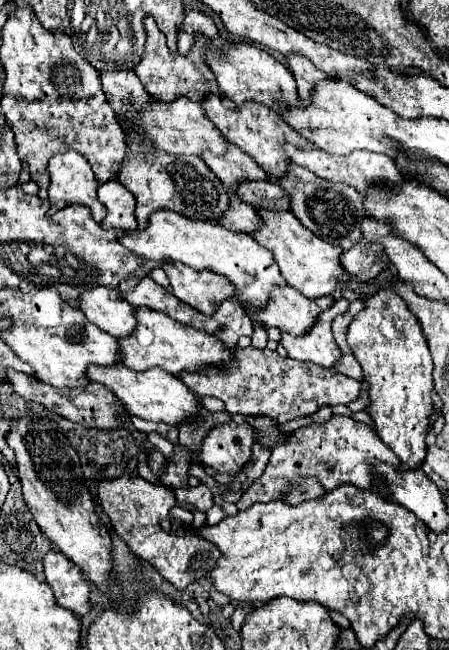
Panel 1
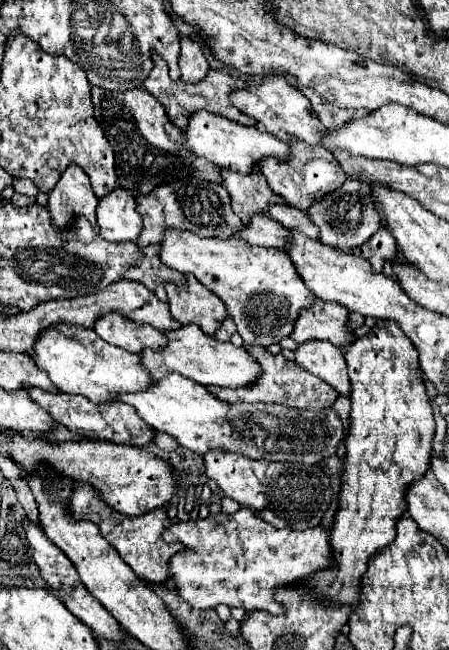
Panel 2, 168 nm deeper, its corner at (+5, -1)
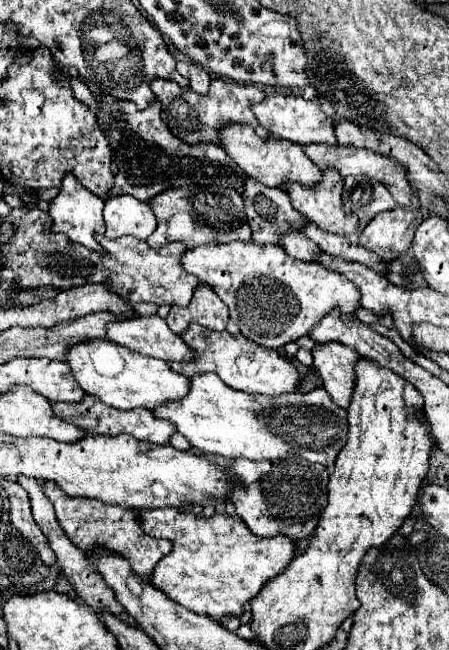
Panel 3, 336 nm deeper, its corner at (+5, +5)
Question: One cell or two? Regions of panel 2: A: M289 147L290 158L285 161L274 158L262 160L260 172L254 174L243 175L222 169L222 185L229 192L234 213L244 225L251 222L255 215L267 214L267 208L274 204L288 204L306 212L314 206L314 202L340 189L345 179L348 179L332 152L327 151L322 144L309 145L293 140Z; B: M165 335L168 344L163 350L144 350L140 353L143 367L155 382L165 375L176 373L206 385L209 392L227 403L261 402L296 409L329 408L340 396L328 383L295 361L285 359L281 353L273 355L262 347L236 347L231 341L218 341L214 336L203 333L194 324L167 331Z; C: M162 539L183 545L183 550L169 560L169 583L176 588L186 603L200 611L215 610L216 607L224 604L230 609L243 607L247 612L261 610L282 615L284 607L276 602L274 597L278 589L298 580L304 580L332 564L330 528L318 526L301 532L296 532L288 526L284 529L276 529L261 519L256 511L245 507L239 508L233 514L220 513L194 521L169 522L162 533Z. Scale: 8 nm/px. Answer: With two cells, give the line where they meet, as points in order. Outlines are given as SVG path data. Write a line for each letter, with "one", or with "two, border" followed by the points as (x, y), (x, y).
A: two, border (260, 171), (271, 189), (286, 203)
B: two, border (246, 348), (261, 368), (259, 377), (252, 385), (239, 388), (207, 386)
C: one

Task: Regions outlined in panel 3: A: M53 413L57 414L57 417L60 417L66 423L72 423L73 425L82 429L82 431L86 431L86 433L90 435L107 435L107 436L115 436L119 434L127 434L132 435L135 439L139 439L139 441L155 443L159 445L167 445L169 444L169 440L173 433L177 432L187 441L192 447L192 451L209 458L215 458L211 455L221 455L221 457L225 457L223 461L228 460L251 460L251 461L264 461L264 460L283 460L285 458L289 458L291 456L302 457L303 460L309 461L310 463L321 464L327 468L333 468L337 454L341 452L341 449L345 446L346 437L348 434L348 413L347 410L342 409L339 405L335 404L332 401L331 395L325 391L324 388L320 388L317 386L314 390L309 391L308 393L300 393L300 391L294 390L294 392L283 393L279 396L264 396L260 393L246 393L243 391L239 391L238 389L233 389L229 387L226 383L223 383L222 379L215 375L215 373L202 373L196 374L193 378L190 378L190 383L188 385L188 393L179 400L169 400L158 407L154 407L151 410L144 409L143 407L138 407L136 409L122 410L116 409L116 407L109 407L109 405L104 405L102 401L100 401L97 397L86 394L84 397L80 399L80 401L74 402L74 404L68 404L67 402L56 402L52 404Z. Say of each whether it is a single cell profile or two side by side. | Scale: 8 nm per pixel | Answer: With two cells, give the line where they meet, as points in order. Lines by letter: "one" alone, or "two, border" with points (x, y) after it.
A: two, border (151, 410), (156, 417), (168, 420), (176, 431)

